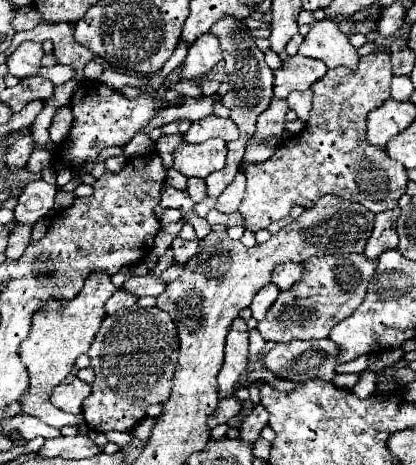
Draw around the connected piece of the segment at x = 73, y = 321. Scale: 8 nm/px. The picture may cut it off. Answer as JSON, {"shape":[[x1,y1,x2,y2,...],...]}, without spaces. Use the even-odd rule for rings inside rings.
{"shape":[[93,272,85,279,85,285,75,299,71,299,71,301,55,299,55,301,45,303,45,307,41,307,41,311,35,311,33,323,31,323,31,333,19,347,19,357,29,371,29,391,25,391,25,395,19,399,21,413,33,415,53,427,61,427,61,425,79,427,79,435,89,433,87,425,79,425,77,415,57,409,49,401,49,397,51,397,53,387,57,387,71,373,75,359,81,353,87,353,89,345,95,339,95,333,99,331,101,321,105,319,103,305,113,295,115,289,117,287,111,283,110,275]]}

